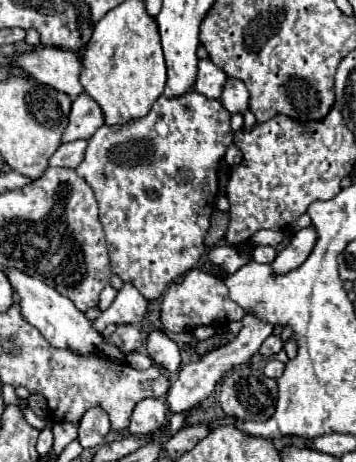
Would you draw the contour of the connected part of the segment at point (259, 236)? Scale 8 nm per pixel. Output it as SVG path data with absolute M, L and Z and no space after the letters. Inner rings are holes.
M261 229L261 231L257 231L251 237L251 243L255 247L259 247L259 245L271 245L271 247L275 247L275 245L279 245L283 241L283 237L285 237L283 231L265 231L265 229Z

